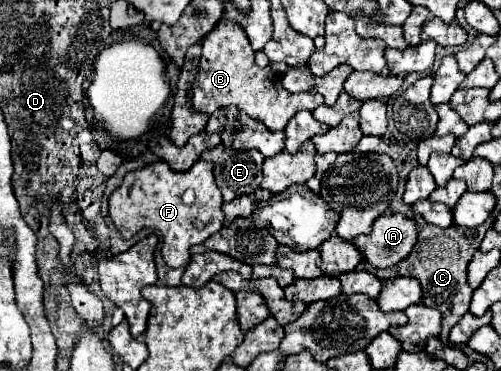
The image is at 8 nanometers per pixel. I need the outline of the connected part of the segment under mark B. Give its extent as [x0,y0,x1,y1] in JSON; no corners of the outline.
[192,22,324,132]

